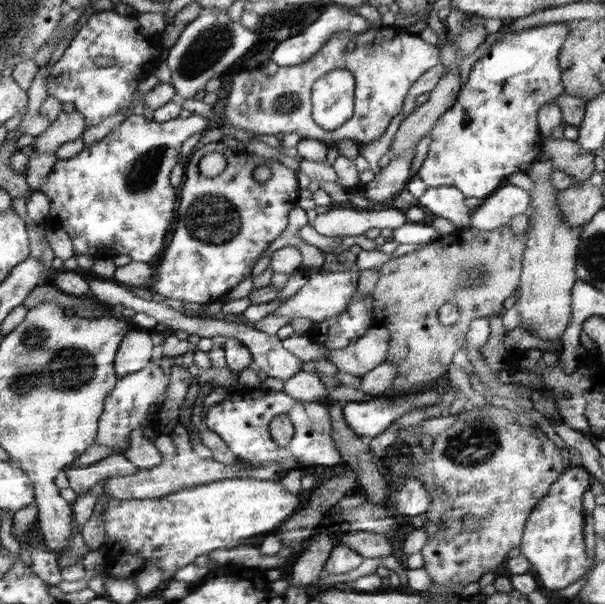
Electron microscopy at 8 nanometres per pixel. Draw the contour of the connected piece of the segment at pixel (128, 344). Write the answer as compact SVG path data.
M151 330L130 331L122 339L117 357L114 359L114 368L118 377L135 373L149 365L152 362L153 347L155 345L151 342Z

